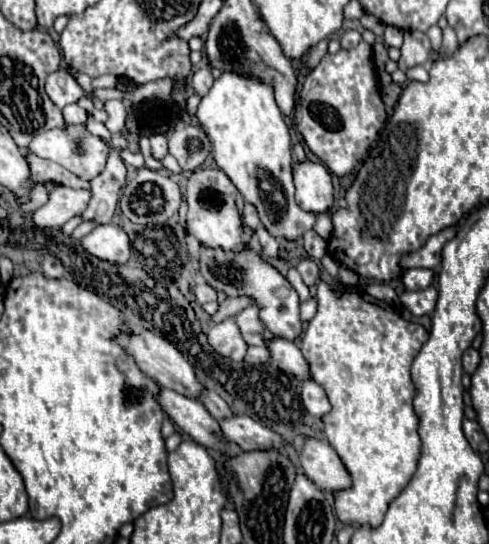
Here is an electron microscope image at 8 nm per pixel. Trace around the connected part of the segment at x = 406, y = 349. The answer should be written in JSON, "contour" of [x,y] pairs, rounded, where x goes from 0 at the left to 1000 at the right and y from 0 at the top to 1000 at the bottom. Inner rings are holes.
{"contour":[[[652,518],[644,548],[648,577],[628,596],[616,625],[616,647],[632,662],[640,699],[648,699],[673,728],[677,757],[656,768],[661,794],[718,875],[718,893],[685,901],[681,908],[685,941],[706,967],[755,963],[759,971],[771,971],[787,949],[787,934],[804,915],[812,915],[853,860],[861,809],[853,809],[853,765],[845,757],[849,710],[840,702],[836,676],[877,614],[861,596],[824,588],[800,563],[779,555],[771,559],[759,544],[738,537],[685,533],[669,518]]]}

